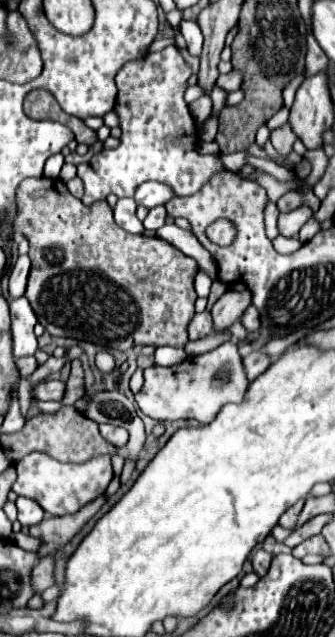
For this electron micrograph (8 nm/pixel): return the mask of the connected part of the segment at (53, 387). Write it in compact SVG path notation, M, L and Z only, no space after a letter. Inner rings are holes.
M42 381L42 383L34 385L32 395L38 401L62 401L64 399L64 391L66 391L66 383L64 381Z

